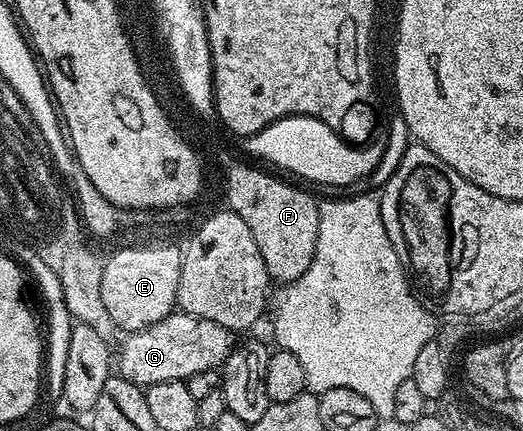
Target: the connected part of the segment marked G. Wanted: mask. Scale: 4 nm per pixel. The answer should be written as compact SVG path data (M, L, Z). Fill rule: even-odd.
M174 310L167 318L124 338L119 375L142 386L172 380L186 381L200 372L212 372L231 351L229 329L180 310Z

